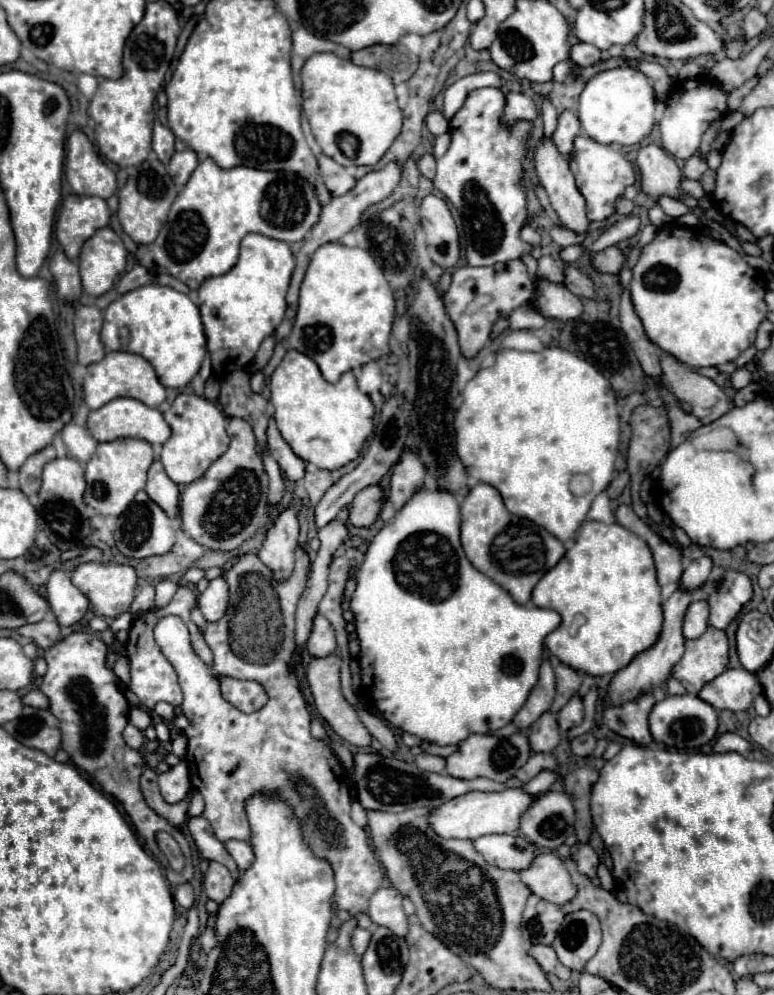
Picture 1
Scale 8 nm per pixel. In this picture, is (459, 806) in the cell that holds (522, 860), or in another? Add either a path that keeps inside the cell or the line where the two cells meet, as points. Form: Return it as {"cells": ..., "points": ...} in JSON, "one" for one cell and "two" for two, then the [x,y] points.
{"cells":"two","points":[[471,840],[477,839],[482,835],[513,835],[518,833]]}

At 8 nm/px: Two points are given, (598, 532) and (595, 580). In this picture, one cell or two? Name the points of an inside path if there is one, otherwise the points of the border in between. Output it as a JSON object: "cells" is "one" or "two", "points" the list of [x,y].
{"cells":"one","points":[[596,556]]}

